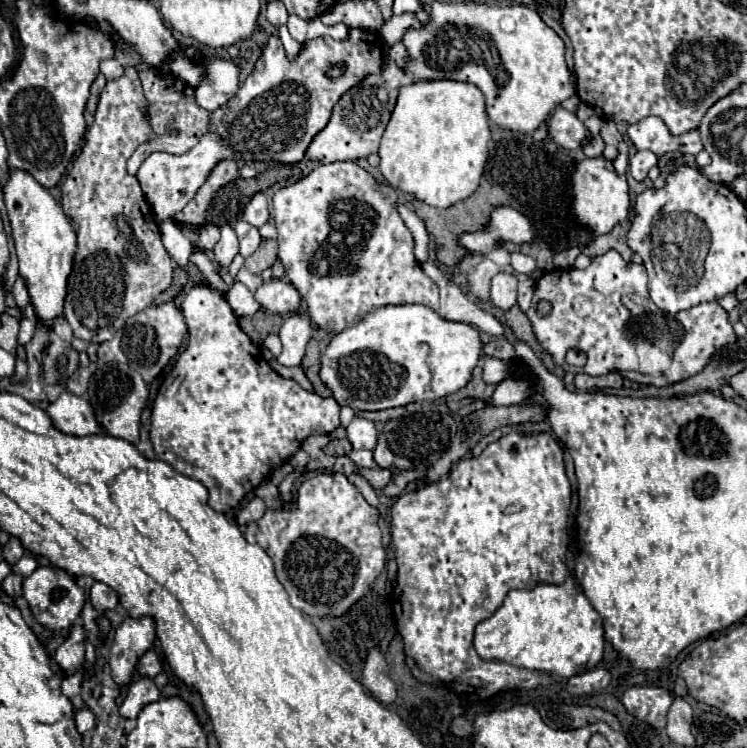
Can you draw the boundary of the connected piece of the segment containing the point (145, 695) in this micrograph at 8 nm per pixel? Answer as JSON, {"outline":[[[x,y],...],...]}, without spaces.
{"outline":[[[141,677],[139,681],[131,683],[129,687],[129,693],[123,701],[123,705],[119,707],[119,713],[125,717],[125,719],[137,719],[139,711],[153,703],[153,701],[159,701],[161,697],[161,691],[155,687],[153,679],[147,679],[147,677]]]}

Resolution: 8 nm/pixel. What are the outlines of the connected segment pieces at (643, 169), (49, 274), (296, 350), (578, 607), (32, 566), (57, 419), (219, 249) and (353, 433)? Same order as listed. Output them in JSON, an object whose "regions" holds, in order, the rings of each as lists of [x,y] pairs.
{"regions":[[[[637,151],[631,159],[629,159],[629,169],[631,175],[637,181],[643,181],[647,177],[647,171],[657,165],[657,155],[653,151]]],[[[19,169],[11,171],[9,181],[5,185],[5,205],[13,227],[13,239],[15,239],[17,257],[19,257],[19,275],[25,281],[31,305],[39,321],[47,329],[53,329],[55,319],[63,315],[67,279],[69,279],[75,249],[77,249],[75,231],[67,215],[63,213],[61,205],[49,193],[49,189],[39,185],[35,177],[29,175],[27,171],[19,171]]],[[[307,315],[289,317],[283,323],[283,327],[279,331],[279,337],[281,337],[281,343],[283,343],[283,353],[275,359],[281,365],[287,365],[287,367],[301,365],[301,359],[305,355],[305,345],[313,337],[311,319]]],[[[567,577],[563,585],[545,585],[527,591],[527,589],[513,589],[501,603],[501,607],[485,621],[477,623],[475,627],[475,639],[473,639],[475,651],[485,661],[503,661],[509,665],[515,665],[519,669],[535,669],[543,671],[555,677],[571,677],[577,673],[583,673],[585,669],[595,669],[595,665],[603,657],[603,621],[599,613],[593,609],[589,599],[577,589],[573,577]]],[[[25,555],[23,559],[19,559],[19,563],[15,563],[15,565],[11,567],[13,573],[19,573],[19,575],[23,575],[23,577],[31,575],[35,569],[37,569],[37,559],[35,559],[33,555]]],[[[63,391],[59,395],[59,399],[49,403],[49,407],[45,411],[51,417],[53,427],[63,433],[69,433],[69,435],[103,433],[103,427],[99,427],[99,423],[95,423],[95,415],[93,415],[87,399],[73,395],[69,391]]],[[[231,225],[221,227],[221,239],[213,247],[213,261],[219,267],[229,267],[229,263],[233,261],[233,257],[237,253],[239,253],[239,241],[237,241],[237,235],[235,235],[233,227]]],[[[355,417],[347,427],[347,439],[351,441],[353,449],[375,449],[377,443],[377,429],[373,421]]]]}

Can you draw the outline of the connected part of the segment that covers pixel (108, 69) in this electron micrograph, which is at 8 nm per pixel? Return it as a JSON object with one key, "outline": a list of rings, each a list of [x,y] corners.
{"outline":[[[107,59],[101,63],[101,73],[107,77],[107,81],[123,77],[123,65],[117,59]]]}

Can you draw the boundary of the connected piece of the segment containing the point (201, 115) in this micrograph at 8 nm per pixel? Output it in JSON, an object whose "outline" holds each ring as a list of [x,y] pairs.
{"outline":[[[143,63],[137,65],[137,71],[141,77],[141,83],[143,83],[145,97],[149,101],[149,115],[151,115],[149,121],[151,121],[151,127],[155,131],[155,139],[139,145],[135,149],[135,153],[129,157],[129,161],[127,161],[129,175],[135,175],[137,169],[141,167],[141,163],[153,151],[167,151],[167,153],[175,153],[175,155],[189,151],[199,141],[199,137],[203,133],[207,133],[207,123],[209,123],[209,113],[195,103],[195,89],[191,85],[183,83],[175,75],[161,75],[157,69],[151,69]]]}

